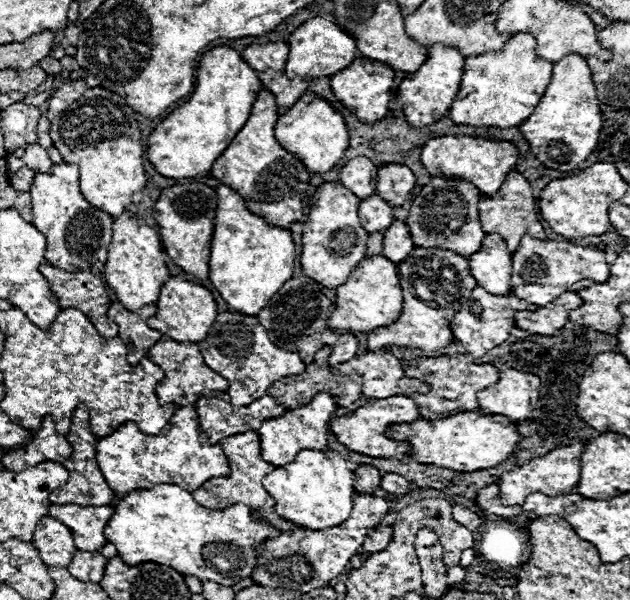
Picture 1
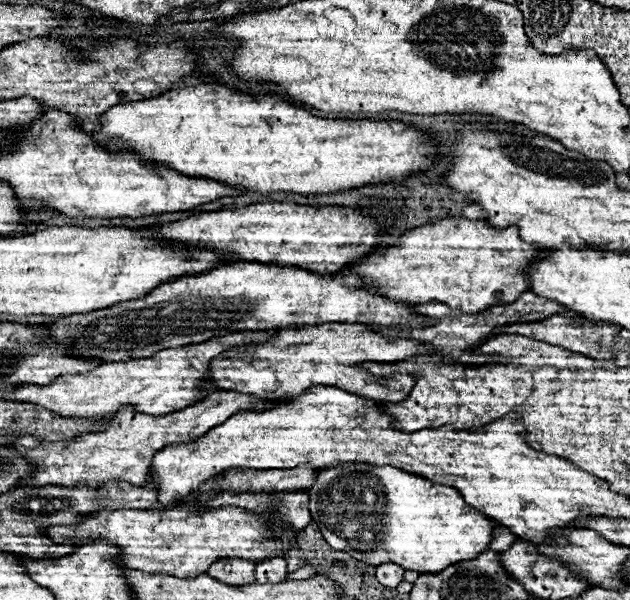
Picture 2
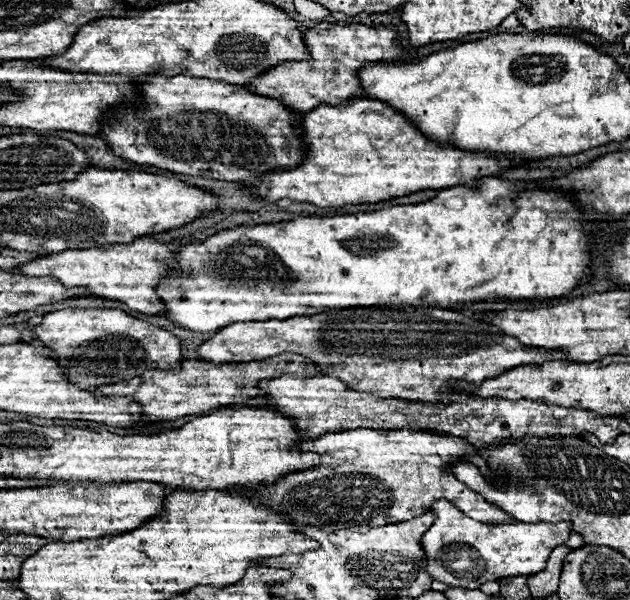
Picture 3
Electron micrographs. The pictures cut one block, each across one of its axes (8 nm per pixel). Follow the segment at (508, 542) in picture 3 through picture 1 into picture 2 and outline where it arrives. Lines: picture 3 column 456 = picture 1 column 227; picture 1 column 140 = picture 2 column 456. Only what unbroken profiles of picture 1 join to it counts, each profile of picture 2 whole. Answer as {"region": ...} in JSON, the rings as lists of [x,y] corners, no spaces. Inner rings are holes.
{"region":[[[340,464],[336,468],[322,470],[308,494],[312,518],[324,534],[326,542],[334,550],[350,552],[350,556],[370,566],[392,562],[406,570],[438,574],[442,568],[458,564],[458,560],[470,560],[470,556],[486,552],[496,530],[494,520],[468,506],[456,488],[434,484],[394,466]]]}

